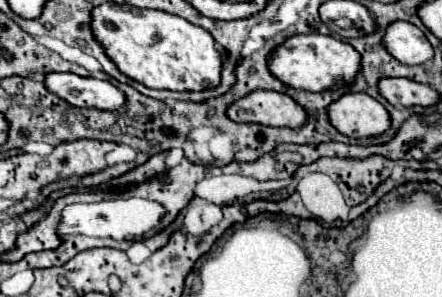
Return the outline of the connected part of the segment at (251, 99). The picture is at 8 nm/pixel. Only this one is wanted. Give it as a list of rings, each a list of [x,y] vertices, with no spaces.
[[[264,89],[252,91],[234,101],[226,115],[236,123],[260,123],[274,127],[302,127],[306,123],[306,111],[292,97]]]

